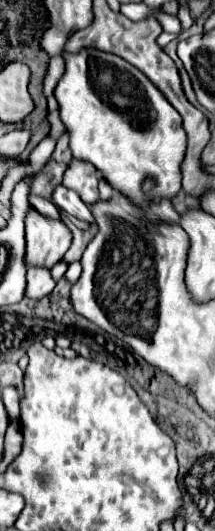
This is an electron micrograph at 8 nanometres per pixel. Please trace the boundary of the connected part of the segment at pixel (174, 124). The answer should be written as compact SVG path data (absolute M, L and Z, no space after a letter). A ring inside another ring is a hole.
M82 49L78 55L64 53L66 59L66 73L56 87L56 99L60 105L62 123L68 127L70 133L70 149L72 157L80 161L90 161L100 175L124 197L128 197L134 205L146 207L148 201L156 203L164 197L174 199L182 189L182 173L180 165L186 153L186 133L182 127L180 113L168 103L168 99L128 61L116 57L112 53L96 51L96 49ZM152 179L154 187L144 193L142 181Z

